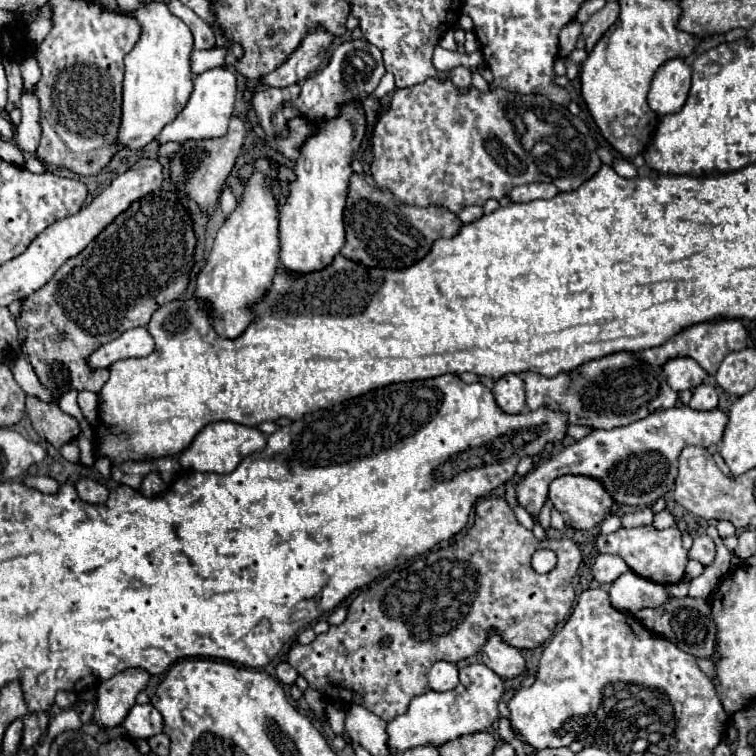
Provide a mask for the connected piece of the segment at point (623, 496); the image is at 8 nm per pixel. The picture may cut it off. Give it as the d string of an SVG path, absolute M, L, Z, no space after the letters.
M678 404L670 410L654 412L638 422L632 422L630 426L620 426L614 430L592 430L582 440L562 448L556 456L528 472L516 488L518 502L530 514L538 514L548 496L550 482L558 476L574 474L598 480L616 504L638 508L652 506L658 498L664 498L668 490L674 488L678 474L678 454L682 448L688 444L702 448L718 444L722 440L726 422L726 414L718 408L698 412L686 404Z

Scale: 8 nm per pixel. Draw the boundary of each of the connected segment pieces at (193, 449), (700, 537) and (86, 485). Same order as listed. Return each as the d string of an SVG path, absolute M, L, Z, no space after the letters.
M212 422L178 456L178 462L184 470L230 474L242 462L242 458L250 456L252 452L262 450L264 446L266 446L266 436L258 428L250 428L250 426L234 424L234 422Z
M706 532L696 534L688 556L698 560L698 562L702 562L704 566L710 566L714 562L714 558L716 558L716 544L714 544L714 540L710 536L706 536Z
M92 478L78 480L76 490L78 490L78 496L90 504L100 504L100 502L106 502L106 498L108 498L108 488Z

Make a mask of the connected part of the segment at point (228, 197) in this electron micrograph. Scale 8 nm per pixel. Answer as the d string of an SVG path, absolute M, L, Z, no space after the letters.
M224 188L222 196L220 196L220 208L222 208L222 212L224 212L224 216L226 216L226 218L236 210L236 200L234 200L234 196L232 196L230 188Z

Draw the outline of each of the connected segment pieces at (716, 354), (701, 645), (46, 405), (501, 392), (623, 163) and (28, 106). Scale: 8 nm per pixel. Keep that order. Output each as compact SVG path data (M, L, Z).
M718 320L718 322L704 322L704 324L696 324L690 326L686 330L682 330L680 334L676 334L674 338L670 338L666 344L656 346L656 348L648 348L640 354L640 358L644 362L652 362L652 364L664 364L670 358L678 358L678 356L690 356L694 358L710 376L716 374L720 362L730 354L730 352L738 352L746 348L746 328L742 324L742 320Z
M670 598L664 606L654 608L654 610L640 610L638 620L652 630L658 636L668 638L670 642L674 642L682 652L694 656L694 658L706 658L716 662L718 660L718 634L716 634L716 626L714 626L714 618L710 614L710 604L708 600L700 598Z
M26 396L26 414L38 436L50 442L54 448L76 440L80 434L78 420L64 414L58 402L44 402L36 396Z
M508 374L500 380L496 380L494 388L496 404L504 414L522 414L526 408L526 396L524 396L524 382L516 374Z
M622 158L614 162L614 170L616 170L616 174L622 176L622 178L636 178L636 176L638 176L636 166L634 166L630 160L622 160Z
M22 92L22 120L16 128L16 144L22 152L34 154L42 136L42 126L38 120L38 98L34 96L34 92Z

